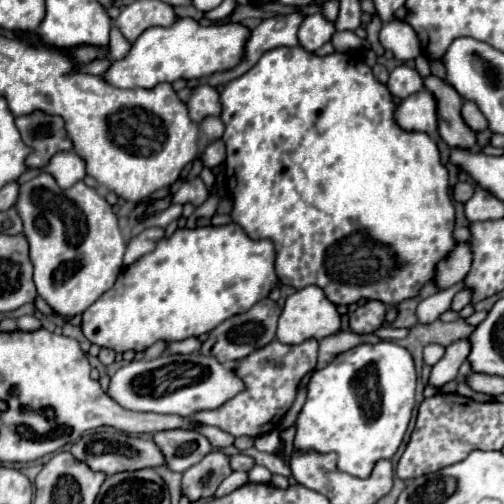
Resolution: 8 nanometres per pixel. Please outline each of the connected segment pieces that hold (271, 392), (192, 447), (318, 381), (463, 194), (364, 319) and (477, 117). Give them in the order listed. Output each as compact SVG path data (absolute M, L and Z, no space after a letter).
M314 338L302 344L282 344L272 340L270 344L240 358L234 366L234 374L244 382L244 392L224 402L210 412L196 412L194 420L204 426L216 426L234 438L238 436L262 436L276 428L280 416L292 406L300 380L316 368L318 342Z
M162 430L152 436L166 460L166 468L172 472L184 472L198 464L208 452L212 452L206 436L192 430Z
M380 340L376 344L360 344L338 354L326 368L314 370L306 386L306 402L296 420L294 450L338 454L338 470L356 478L368 478L376 462L390 460L402 444L415 406L416 370L410 352L396 342Z
M458 182L456 186L454 186L454 200L456 202L468 202L470 198L472 198L472 192L474 192L474 188L472 188L472 184L468 184L468 182Z
M368 300L364 306L358 306L350 314L350 330L358 334L374 332L376 328L382 326L384 314L386 314L386 304L382 304L380 300Z
M464 102L462 104L462 120L466 122L466 126L468 128L472 128L474 132L482 132L482 130L486 130L486 126L488 126L488 122L484 120L484 116L482 116L482 112L476 108L476 104L472 104L472 102Z

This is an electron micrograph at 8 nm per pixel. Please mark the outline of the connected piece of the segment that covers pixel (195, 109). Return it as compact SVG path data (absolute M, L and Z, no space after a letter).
M202 84L202 86L196 86L192 90L192 96L190 100L186 102L188 106L188 114L190 118L200 124L206 116L220 116L220 98L218 98L218 90L208 86L208 84Z

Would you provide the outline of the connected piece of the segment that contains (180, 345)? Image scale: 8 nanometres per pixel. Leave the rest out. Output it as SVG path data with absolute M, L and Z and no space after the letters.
M186 338L186 340L178 340L178 342L168 342L166 344L166 352L168 354L192 354L192 352L196 352L196 348L200 348L200 340L198 338Z

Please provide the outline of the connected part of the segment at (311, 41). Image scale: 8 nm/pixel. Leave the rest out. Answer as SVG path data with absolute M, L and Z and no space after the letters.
M312 14L312 16L306 16L302 20L300 30L298 30L298 40L300 40L300 46L304 50L314 52L322 44L330 42L334 32L336 32L336 28L332 22L328 22L322 14Z

